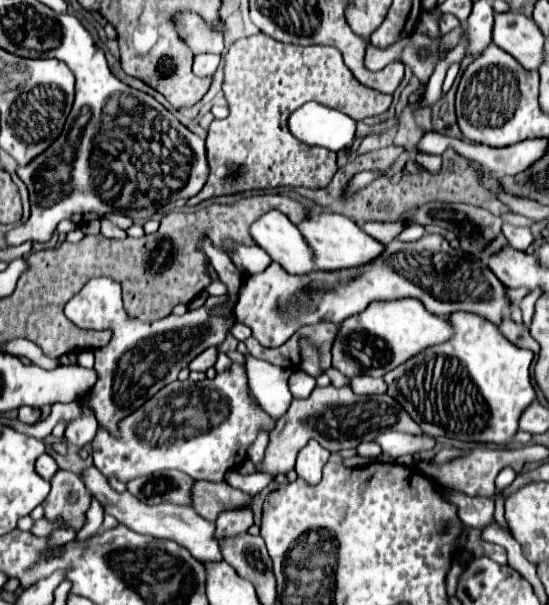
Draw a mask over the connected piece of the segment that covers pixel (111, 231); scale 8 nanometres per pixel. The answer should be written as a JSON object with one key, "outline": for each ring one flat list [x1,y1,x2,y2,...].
{"outline":[[103,221,103,223,101,223,101,235,105,235,105,237,115,237,115,239,125,239,125,237,127,237,127,233,125,233,121,227,117,227,117,225,109,223,109,221]]}

